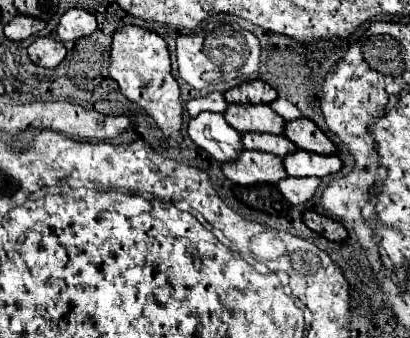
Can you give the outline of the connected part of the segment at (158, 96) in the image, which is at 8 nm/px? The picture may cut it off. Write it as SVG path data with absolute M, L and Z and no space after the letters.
M124 26L112 36L110 56L112 64L108 72L118 82L120 92L144 108L166 136L178 132L182 126L182 98L178 84L170 74L170 54L164 38L138 26Z

